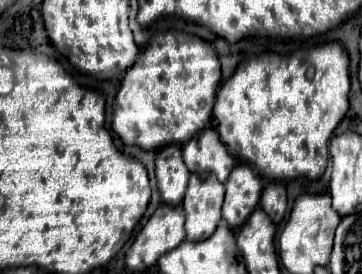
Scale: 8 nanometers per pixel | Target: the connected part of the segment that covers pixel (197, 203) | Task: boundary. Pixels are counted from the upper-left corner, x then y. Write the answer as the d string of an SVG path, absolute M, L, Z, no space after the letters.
M192 174L184 198L186 212L186 240L198 242L210 238L210 234L218 228L220 222L220 206L224 200L224 184L216 182L216 178L200 180L200 176Z

